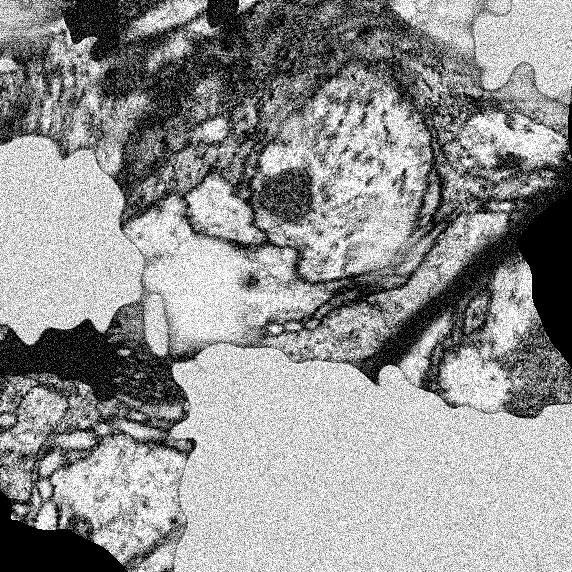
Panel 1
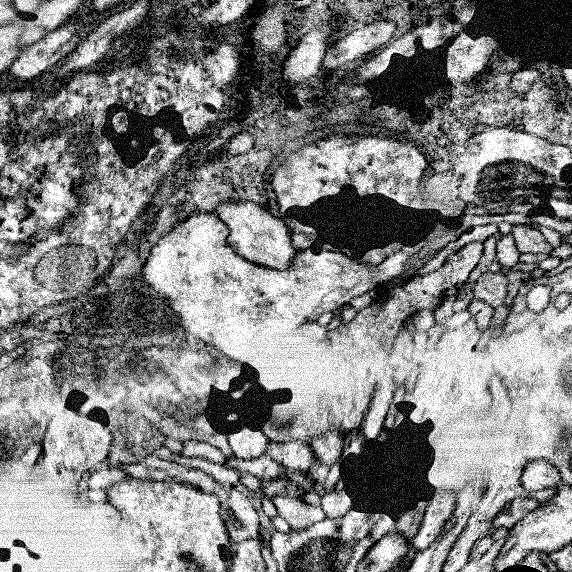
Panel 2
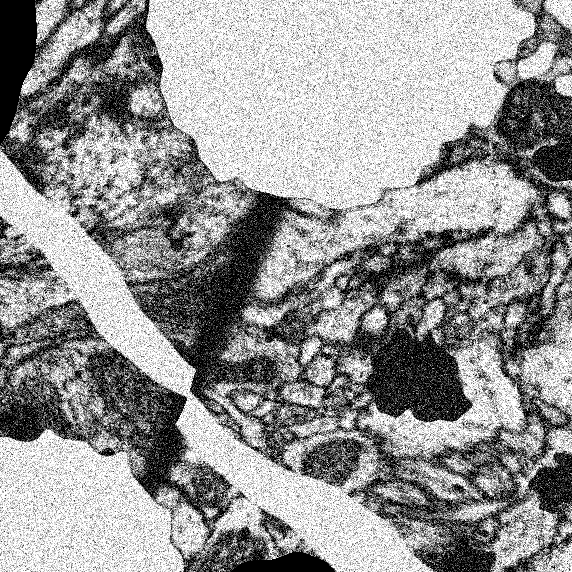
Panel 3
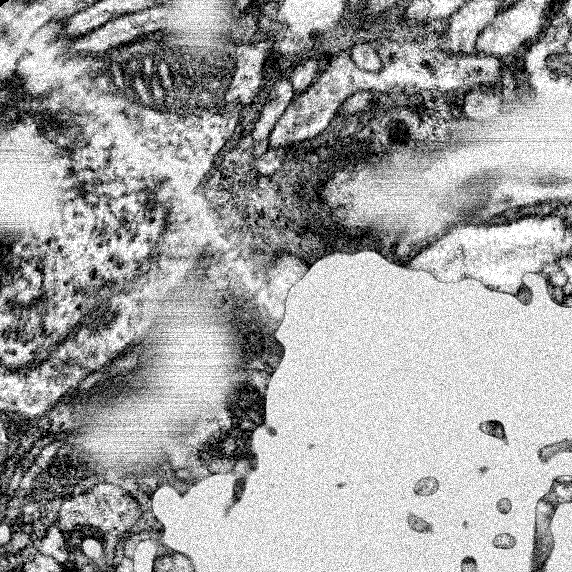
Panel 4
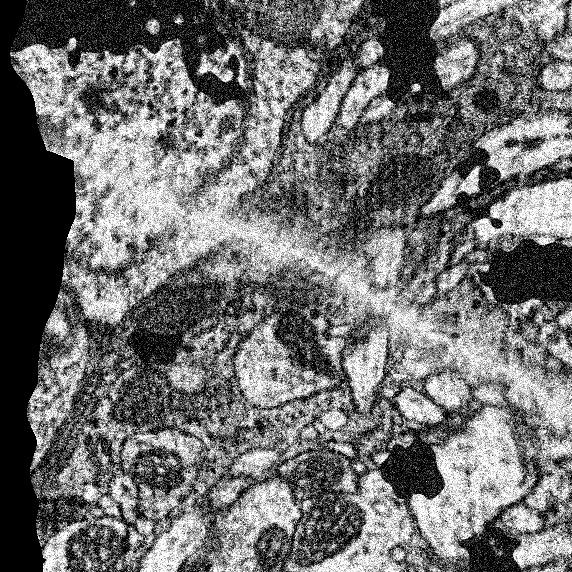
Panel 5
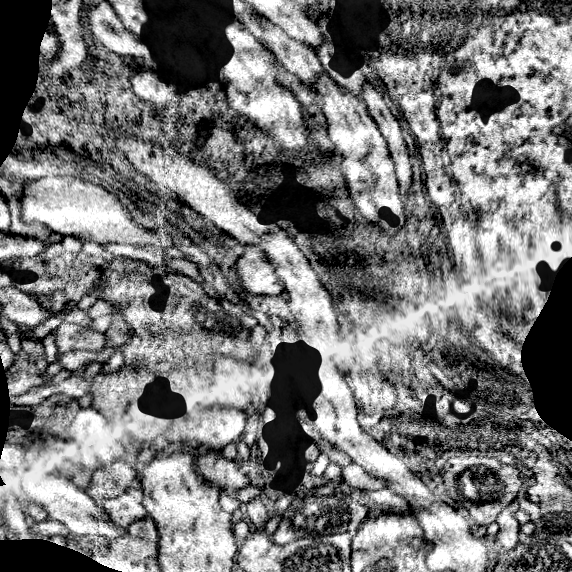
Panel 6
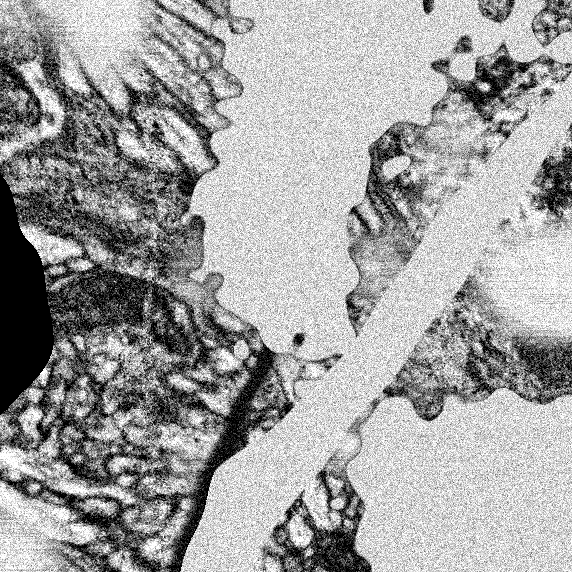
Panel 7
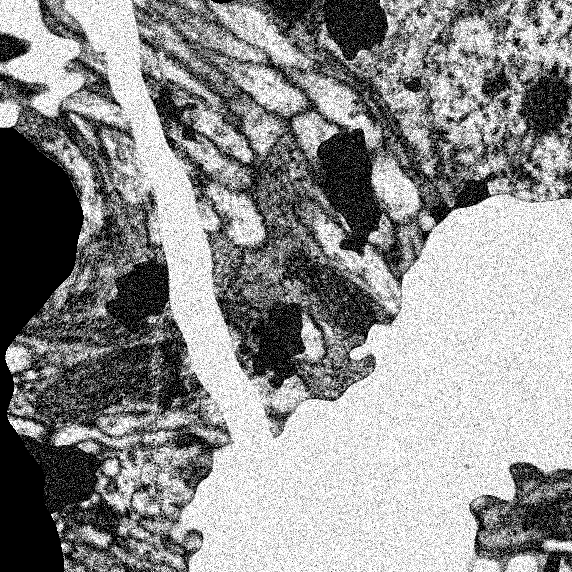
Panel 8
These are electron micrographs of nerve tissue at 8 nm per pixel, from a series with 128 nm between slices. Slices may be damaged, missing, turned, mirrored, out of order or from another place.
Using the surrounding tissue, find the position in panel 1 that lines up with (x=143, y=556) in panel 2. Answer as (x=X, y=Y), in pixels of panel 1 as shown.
(x=104, y=531)

